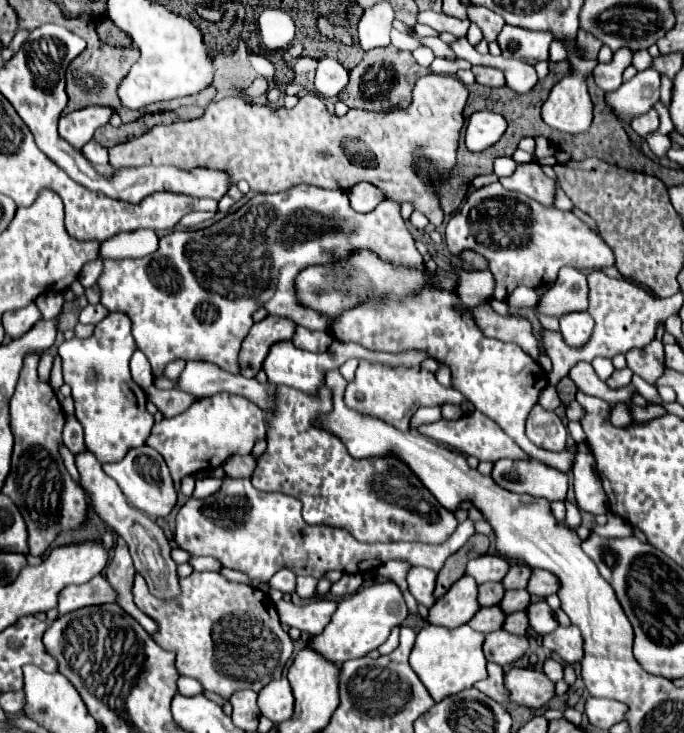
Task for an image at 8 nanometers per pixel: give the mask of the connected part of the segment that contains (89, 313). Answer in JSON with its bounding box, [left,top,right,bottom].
[80,304,108,324]

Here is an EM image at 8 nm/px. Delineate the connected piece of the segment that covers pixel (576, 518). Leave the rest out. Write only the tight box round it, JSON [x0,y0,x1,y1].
[565,501,582,530]

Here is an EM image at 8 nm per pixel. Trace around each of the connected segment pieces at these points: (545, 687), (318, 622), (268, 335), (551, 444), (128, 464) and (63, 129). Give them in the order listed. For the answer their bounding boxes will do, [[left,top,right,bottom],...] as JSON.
[[504,668,554,710],[276,600,336,636],[238,316,296,378],[526,404,568,452],[104,446,178,516],[58,106,116,149]]

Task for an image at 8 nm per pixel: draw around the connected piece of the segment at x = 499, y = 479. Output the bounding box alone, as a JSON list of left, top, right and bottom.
[492,458,568,502]

